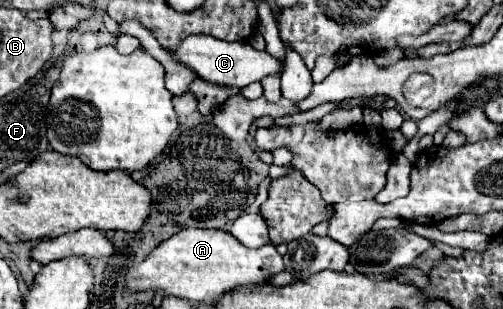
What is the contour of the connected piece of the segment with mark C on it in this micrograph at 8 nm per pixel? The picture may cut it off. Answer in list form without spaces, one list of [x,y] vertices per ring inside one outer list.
[[[188,36],[178,44],[176,50],[172,50],[172,56],[182,66],[190,68],[198,78],[220,86],[244,88],[250,82],[280,72],[280,62],[274,60],[268,52],[254,50],[250,44],[244,42],[224,42],[214,36]]]

